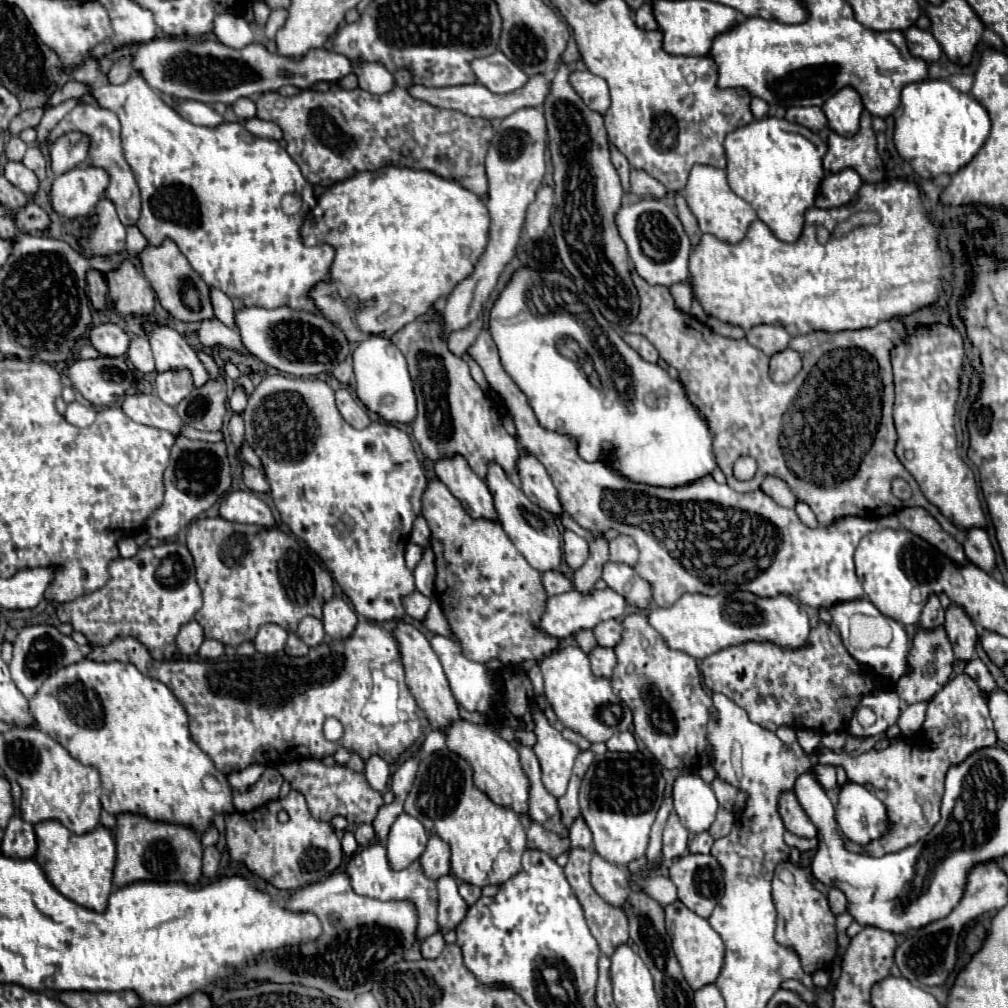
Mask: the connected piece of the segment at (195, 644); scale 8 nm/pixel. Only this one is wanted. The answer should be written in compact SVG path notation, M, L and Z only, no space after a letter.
M189 621L187 625L181 627L179 635L177 635L177 647L183 655L195 655L197 649L203 643L203 627L197 621Z

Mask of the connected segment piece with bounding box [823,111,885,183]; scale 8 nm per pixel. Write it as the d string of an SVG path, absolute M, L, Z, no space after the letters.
M861 113L859 131L853 137L841 137L831 133L827 139L827 155L823 157L823 167L827 173L837 173L845 167L855 169L865 183L877 183L885 177L883 161L877 153L877 139L871 127L871 113Z

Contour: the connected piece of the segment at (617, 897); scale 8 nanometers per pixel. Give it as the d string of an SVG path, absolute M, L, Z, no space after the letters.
M591 849L591 885L611 905L623 905L627 899L627 873L605 861Z

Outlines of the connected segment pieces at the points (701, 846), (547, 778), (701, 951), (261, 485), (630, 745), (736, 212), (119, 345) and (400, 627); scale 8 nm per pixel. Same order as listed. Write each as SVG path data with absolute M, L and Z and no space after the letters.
M703 831L703 833L697 833L693 837L693 841L689 843L689 851L691 853L703 853L705 855L705 853L709 853L711 845L713 845L713 837L707 831Z
M533 711L533 721L537 735L533 751L541 763L543 783L551 795L559 797L567 789L575 755L579 755L579 747L563 739L563 735L549 725L547 717L541 711Z
M673 901L665 907L665 923L667 933L671 937L671 945L675 951L675 957L683 969L683 977L691 985L691 989L699 989L707 983L715 983L721 967L723 967L723 955L725 945L719 937L719 933L709 925L707 919L699 917L691 909L687 909L681 901Z
M243 463L243 481L245 481L247 489L251 489L255 493L267 493L269 491L269 483L267 483L263 471L255 469L247 463Z
M625 731L625 733L613 735L607 741L607 747L611 751L629 751L629 753L633 753L633 751L637 751L637 741L635 741L635 737L633 737L631 731Z
M693 165L691 173L689 173L689 181L681 193L683 193L689 209L697 217L701 231L711 233L721 241L739 243L745 237L747 227L757 219L753 207L731 191L725 169L711 167L711 165Z
M107 323L107 325L97 325L89 329L89 341L91 345L107 357L121 357L127 353L129 341L133 339L133 335L125 333L121 327Z
M397 623L397 627L391 631L391 635L397 641L397 647L399 647L399 653L401 653L401 663L403 663L403 669L405 669L405 685L413 693L417 705L425 711L431 727L443 731L451 721L459 719L459 707L455 703L455 697L451 695L451 689L449 689L447 679L445 679L439 657L431 649L425 635L409 623Z

